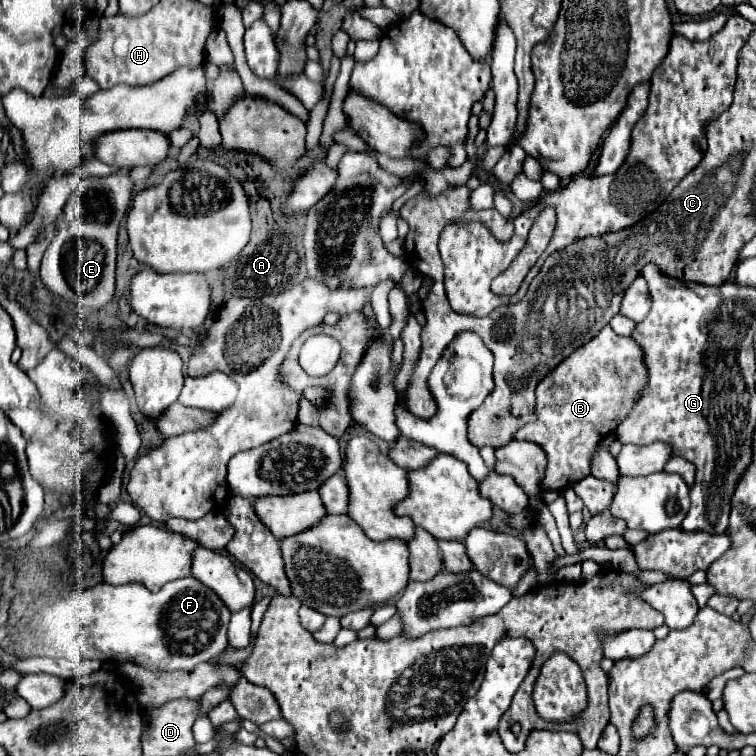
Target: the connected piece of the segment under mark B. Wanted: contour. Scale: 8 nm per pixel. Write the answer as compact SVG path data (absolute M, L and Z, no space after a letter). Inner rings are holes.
M610 325L538 383L538 419L518 429L514 439L532 441L544 449L548 459L542 479L544 491L562 491L590 475L590 455L596 445L618 427L618 421L630 413L634 397L644 383L646 369L642 369L642 349L638 349L630 337L616 335Z

